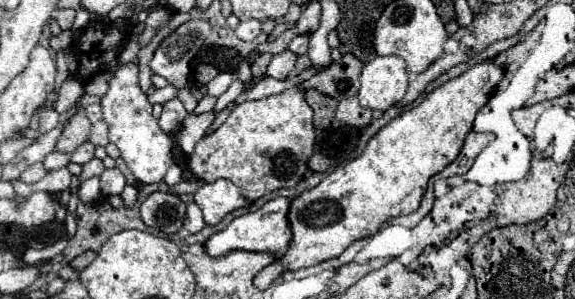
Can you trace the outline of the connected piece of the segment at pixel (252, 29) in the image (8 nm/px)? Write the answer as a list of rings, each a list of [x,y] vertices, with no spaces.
[[[257,19],[241,21],[239,27],[235,29],[235,35],[243,41],[253,41],[255,37],[259,37],[259,33],[261,33],[261,21],[257,21]]]

